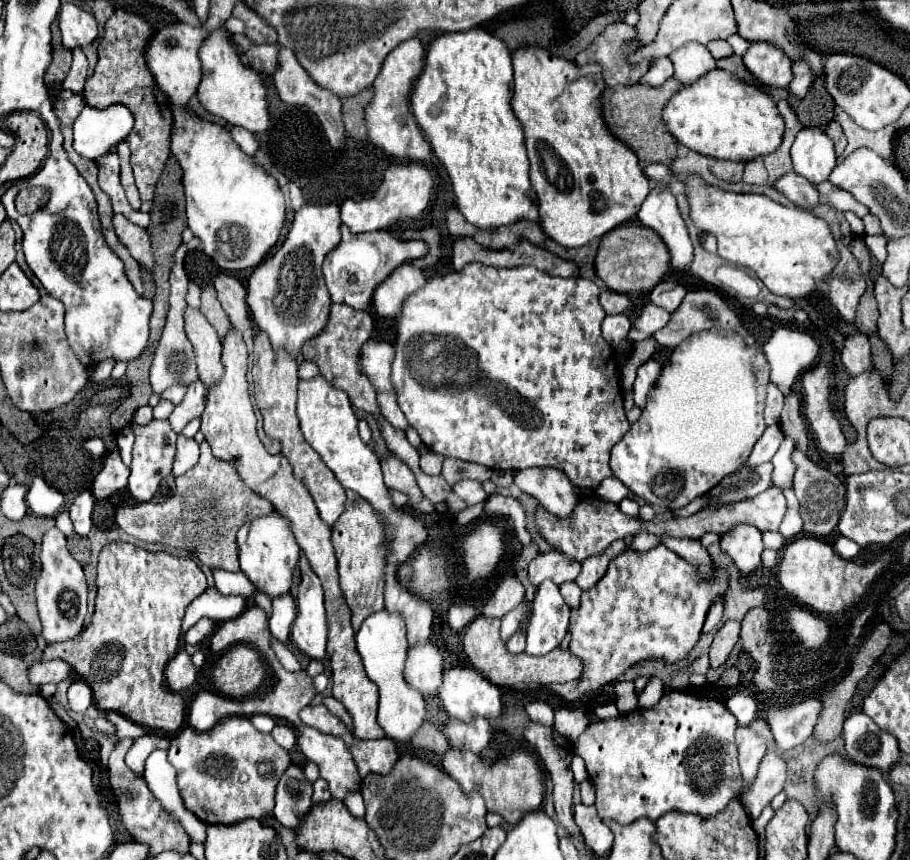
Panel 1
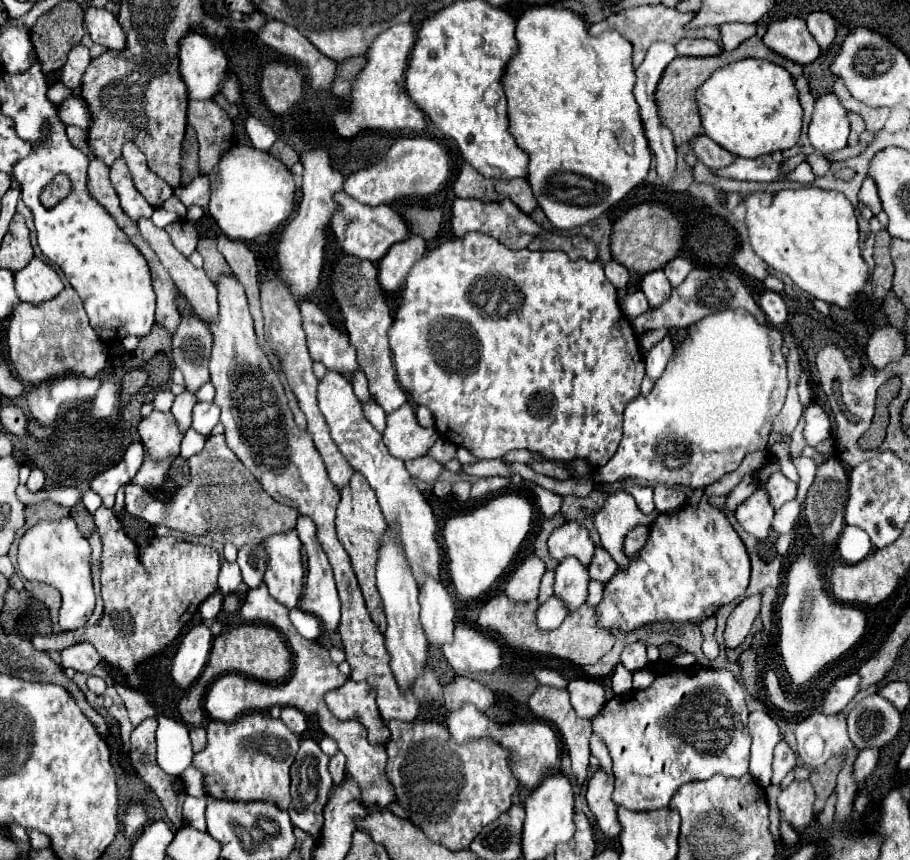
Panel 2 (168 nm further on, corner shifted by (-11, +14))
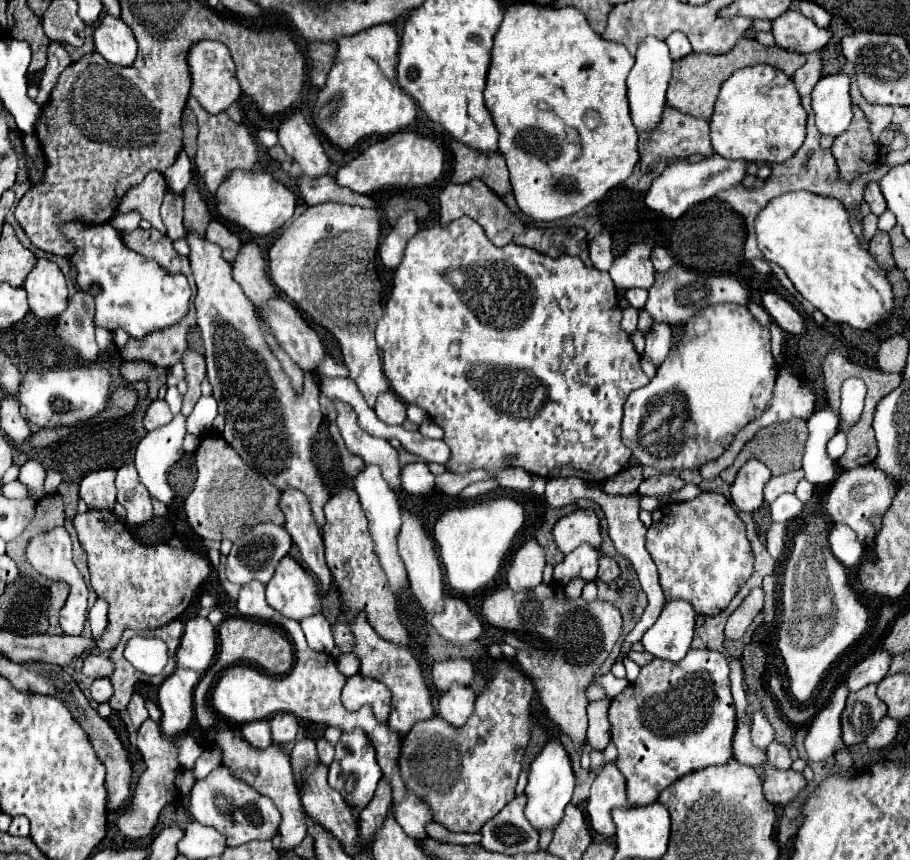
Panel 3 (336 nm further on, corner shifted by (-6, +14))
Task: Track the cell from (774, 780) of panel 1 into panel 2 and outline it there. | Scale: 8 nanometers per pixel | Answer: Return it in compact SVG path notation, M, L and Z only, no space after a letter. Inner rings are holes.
M778 742L774 748L774 764L772 764L772 784L780 784L782 778L796 766L796 754L788 746L788 742Z

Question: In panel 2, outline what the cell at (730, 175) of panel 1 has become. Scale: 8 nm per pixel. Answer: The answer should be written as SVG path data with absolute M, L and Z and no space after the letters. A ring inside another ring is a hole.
M702 134L702 136L698 136L696 140L692 140L690 142L690 148L692 148L692 152L696 154L696 158L700 160L700 162L704 162L708 168L712 168L712 170L716 170L716 168L724 168L724 166L728 166L736 156L732 156L728 150L724 150L724 148L720 148L714 140L710 140L710 136L706 136L706 134Z

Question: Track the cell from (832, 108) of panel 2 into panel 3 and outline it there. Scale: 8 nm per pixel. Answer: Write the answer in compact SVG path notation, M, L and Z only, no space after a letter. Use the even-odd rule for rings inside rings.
M843 72L825 76L813 88L811 106L815 112L815 126L821 134L837 138L851 124L849 76Z

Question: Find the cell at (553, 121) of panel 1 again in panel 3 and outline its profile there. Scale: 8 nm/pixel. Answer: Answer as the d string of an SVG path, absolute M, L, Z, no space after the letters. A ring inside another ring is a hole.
M517 2L517 4L511 4L505 8L505 18L495 34L495 44L493 44L493 52L491 52L491 66L489 66L487 88L485 88L485 104L499 130L499 152L507 160L517 206L527 216L531 216L535 220L543 220L543 222L555 222L555 220L573 216L573 214L585 210L589 204L601 200L611 188L615 188L617 184L621 184L625 178L629 178L633 174L633 168L639 162L639 152L637 152L639 136L637 136L631 116L629 116L627 88L625 88L625 78L627 78L631 66L633 66L633 58L627 52L627 48L623 44L615 44L615 42L605 40L603 36L595 34L589 28L585 16L573 6L551 8L551 6L533 4L533 2Z

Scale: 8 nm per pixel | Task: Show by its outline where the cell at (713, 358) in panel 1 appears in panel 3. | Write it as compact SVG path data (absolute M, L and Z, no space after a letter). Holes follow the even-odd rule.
M729 302L703 308L685 324L681 342L671 348L667 360L657 368L655 378L629 394L621 424L623 444L631 448L633 460L641 466L657 468L661 472L697 470L705 462L719 458L731 446L737 432L769 408L777 374L779 370L771 354L769 330L763 328L747 308ZM699 438L707 444L701 446Z

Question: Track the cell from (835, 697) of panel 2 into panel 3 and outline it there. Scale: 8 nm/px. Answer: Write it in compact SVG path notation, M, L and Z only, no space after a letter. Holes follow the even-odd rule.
M877 650L875 654L867 656L861 664L857 664L849 676L847 676L847 690L849 692L857 692L861 688L865 688L867 684L879 684L891 664L891 656L883 650Z

